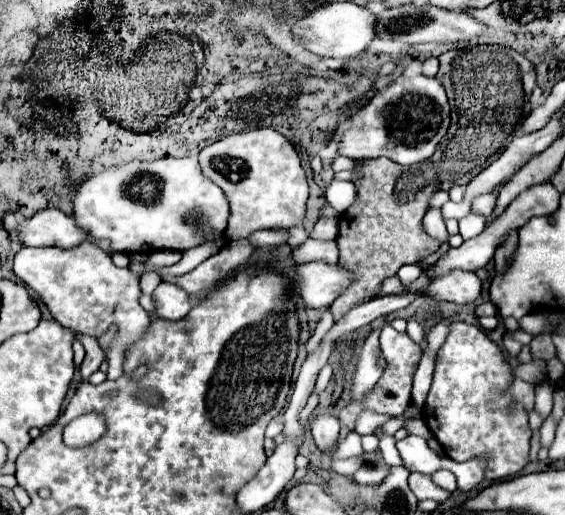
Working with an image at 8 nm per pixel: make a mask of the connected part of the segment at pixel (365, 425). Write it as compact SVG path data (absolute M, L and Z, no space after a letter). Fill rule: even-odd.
M365 410L357 419L355 431L361 435L372 434L376 428L381 427L388 419L390 417L387 415Z

